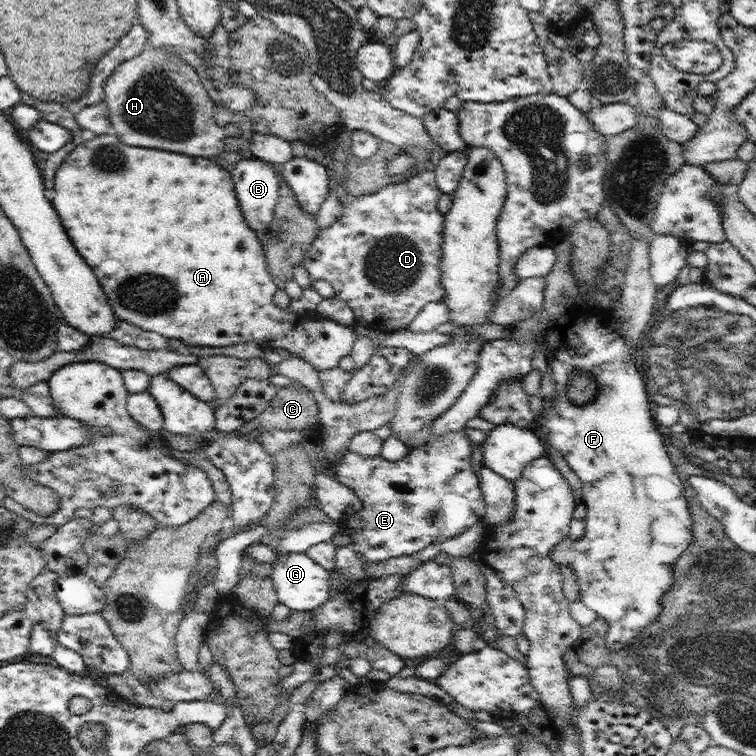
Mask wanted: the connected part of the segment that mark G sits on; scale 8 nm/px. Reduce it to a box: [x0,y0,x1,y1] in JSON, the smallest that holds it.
[270,553,330,611]

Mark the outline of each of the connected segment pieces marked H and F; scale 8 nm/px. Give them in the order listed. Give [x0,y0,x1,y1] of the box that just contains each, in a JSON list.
[[104,48,226,160],[430,305,694,651]]

